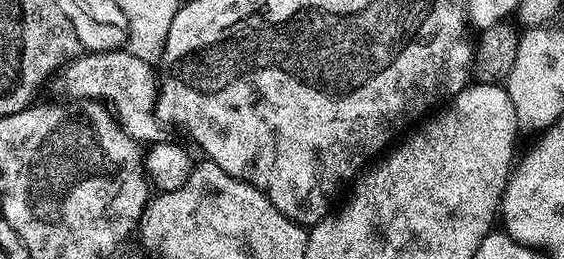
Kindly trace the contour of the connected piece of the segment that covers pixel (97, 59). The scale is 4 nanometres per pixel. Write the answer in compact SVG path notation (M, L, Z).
M127 49L103 53L89 51L70 59L65 66L66 73L65 89L83 87L83 101L101 99L109 103L119 127L134 141L154 143L160 140L161 127L153 114L158 86L149 63L135 57Z

